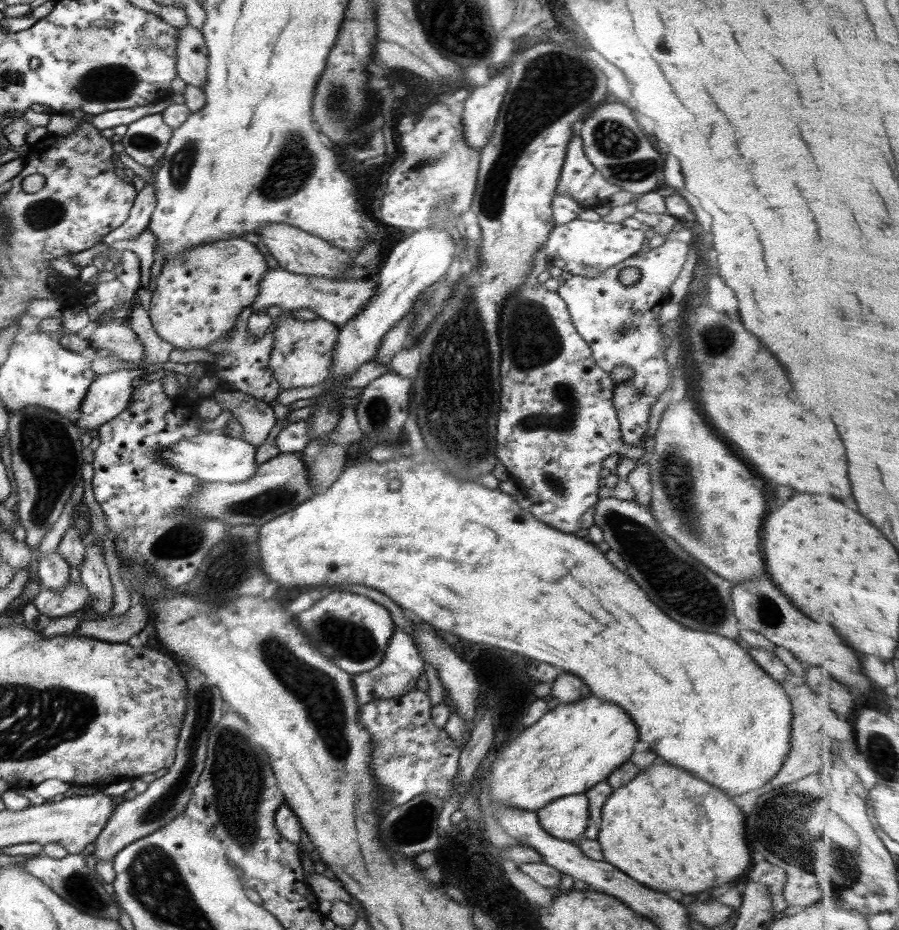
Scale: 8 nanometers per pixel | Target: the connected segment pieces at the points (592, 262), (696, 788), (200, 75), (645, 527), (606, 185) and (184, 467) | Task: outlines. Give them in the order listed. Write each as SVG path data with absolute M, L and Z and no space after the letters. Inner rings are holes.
M616 217L602 218L596 222L574 219L552 229L545 242L545 249L547 259L554 266L576 276L594 278L607 268L637 254L644 240L643 229L626 227Z
M659 758L647 769L640 770L632 782L618 790L613 789L602 806L597 841L603 860L626 872L640 884L660 892L680 890L682 894L698 894L743 878L752 866L752 849L746 842L744 820L738 806L722 790Z
M186 25L178 29L176 74L188 85L200 89L206 83L208 52L202 32Z
M598 496L594 507L594 526L602 530L604 542L616 550L622 560L626 560L626 574L634 578L634 582L660 610L692 630L714 632L736 641L740 624L734 614L731 597L733 583L697 562L670 536L666 536L658 522L650 516L648 508L629 500Z
M572 135L566 151L555 194L565 194L578 202L581 208L592 209L608 204L610 196L620 192L622 188L599 176L586 159L580 136Z
M221 430L203 431L198 436L183 438L176 444L161 450L161 459L165 460L179 473L194 475L201 482L246 482L257 470L256 449L244 439L232 438Z

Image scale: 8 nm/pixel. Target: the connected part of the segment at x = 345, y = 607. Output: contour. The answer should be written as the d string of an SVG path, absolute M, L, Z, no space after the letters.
M332 592L293 617L310 644L351 676L368 672L382 662L395 626L385 606L348 592Z

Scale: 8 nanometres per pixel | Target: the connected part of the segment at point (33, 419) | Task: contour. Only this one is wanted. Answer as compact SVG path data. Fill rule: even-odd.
M27 406L9 413L10 450L12 451L12 470L16 479L20 501L18 505L18 525L26 531L26 545L38 549L44 535L59 520L65 510L72 490L82 478L82 443L80 428L70 419L57 412Z

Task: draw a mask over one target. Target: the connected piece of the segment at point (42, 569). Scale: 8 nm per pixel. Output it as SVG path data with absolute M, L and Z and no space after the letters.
M58 551L45 556L39 554L36 556L38 563L38 578L40 579L41 588L48 590L61 590L68 584L70 580L70 567L64 559L62 554Z

